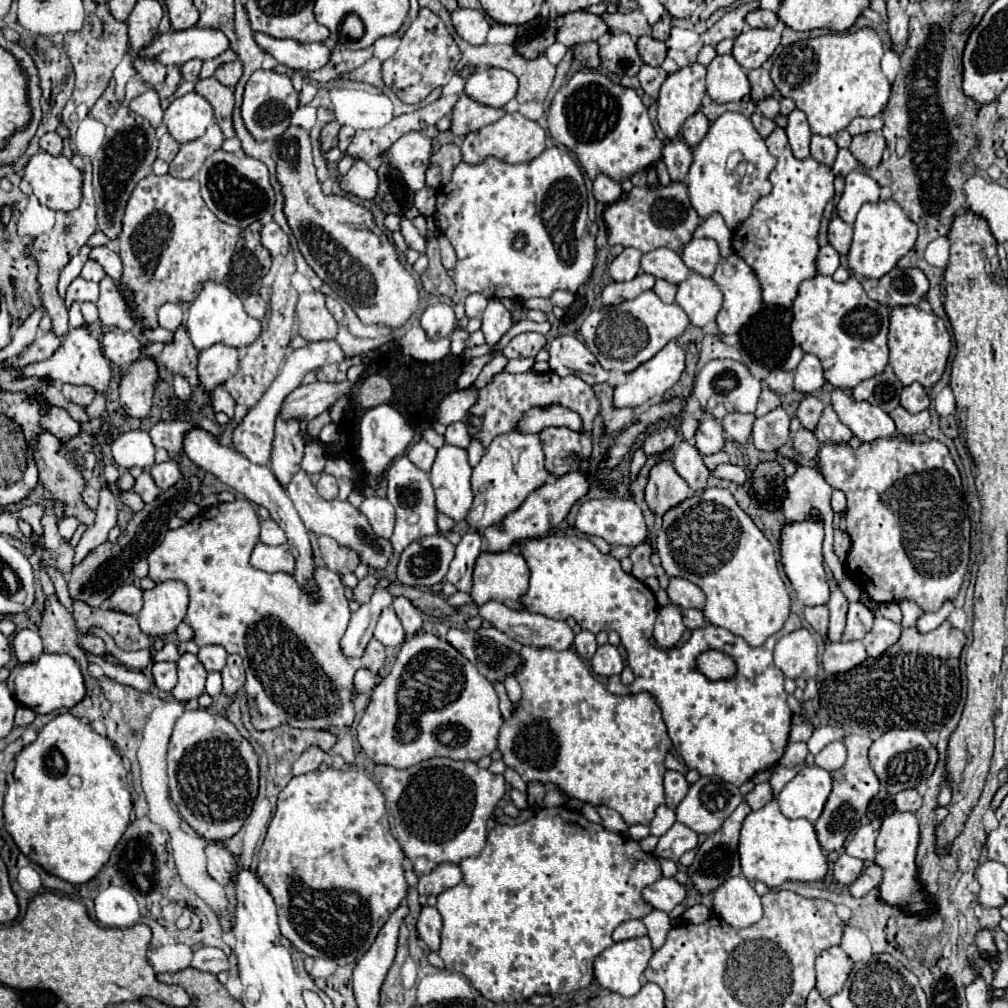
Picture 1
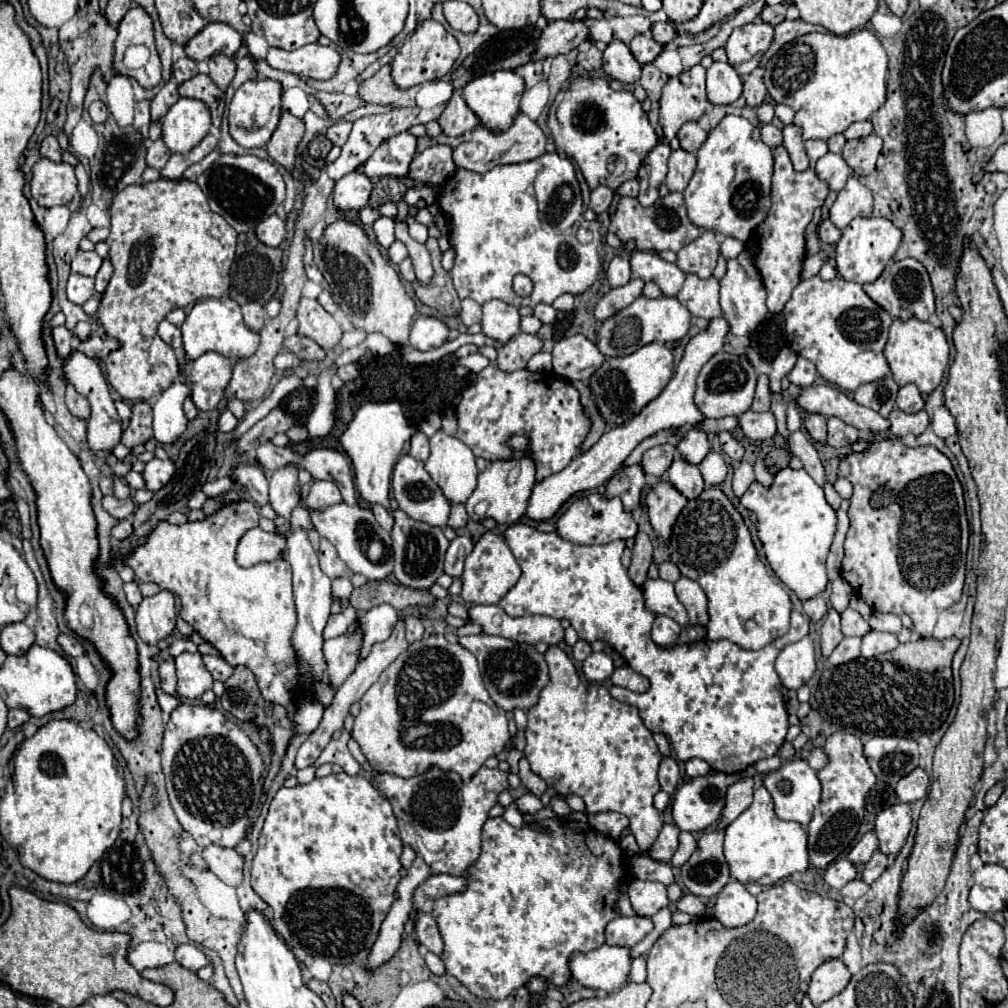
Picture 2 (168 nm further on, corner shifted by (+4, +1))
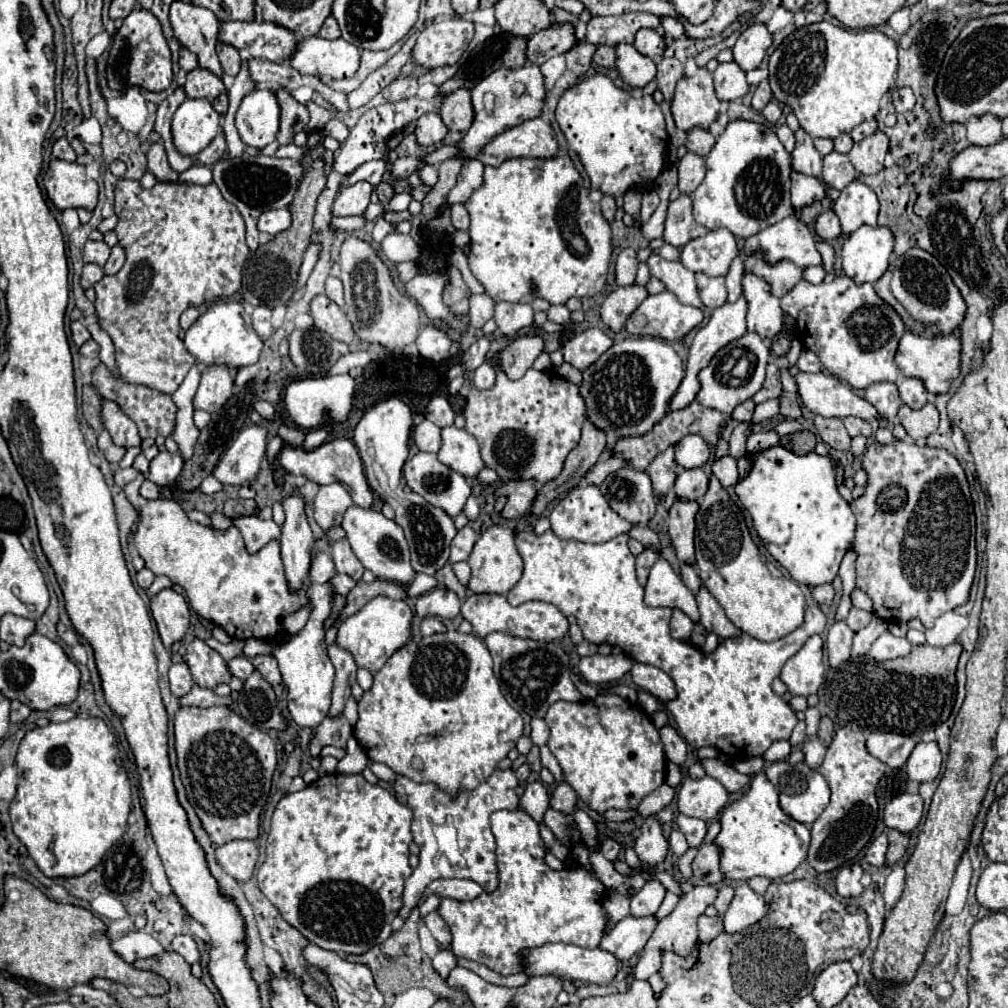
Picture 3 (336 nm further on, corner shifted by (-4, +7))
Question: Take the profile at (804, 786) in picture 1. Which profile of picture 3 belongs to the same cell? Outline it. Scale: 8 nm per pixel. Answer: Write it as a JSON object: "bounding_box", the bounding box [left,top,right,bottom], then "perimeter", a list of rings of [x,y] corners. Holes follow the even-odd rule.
{"bounding_box":[765,761,829,827],"perimeter":[[[777,761],[777,763],[771,763],[767,769],[765,769],[765,775],[767,779],[777,787],[779,791],[779,803],[781,803],[781,809],[805,823],[807,827],[823,813],[825,805],[829,803],[829,785],[827,781],[821,777],[821,773],[817,769],[811,769],[807,767],[805,763],[797,763],[797,765],[791,765],[789,761]]]}

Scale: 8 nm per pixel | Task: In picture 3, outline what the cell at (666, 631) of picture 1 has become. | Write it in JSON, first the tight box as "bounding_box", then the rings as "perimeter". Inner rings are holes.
{"bounding_box":[669,609,693,641],"perimeter":[[[675,609],[673,615],[671,615],[671,623],[669,625],[671,625],[671,637],[673,639],[683,639],[683,641],[689,639],[691,629],[693,629],[693,621],[683,611]]]}

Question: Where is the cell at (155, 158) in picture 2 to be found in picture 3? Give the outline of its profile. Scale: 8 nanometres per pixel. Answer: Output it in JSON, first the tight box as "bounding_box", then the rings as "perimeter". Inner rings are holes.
{"bounding_box":[147,141,179,181],"perimeter":[[[161,141],[153,143],[151,149],[147,151],[147,169],[159,181],[177,181],[177,177],[179,177],[179,173],[173,171],[167,161],[167,153],[165,153],[165,147],[161,145]]]}

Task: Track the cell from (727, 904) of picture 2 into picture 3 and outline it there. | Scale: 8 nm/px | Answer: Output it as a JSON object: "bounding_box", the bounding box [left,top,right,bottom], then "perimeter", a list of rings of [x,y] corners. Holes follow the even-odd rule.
{"bounding_box":[723,881,765,933],"perimeter":[[[745,881],[735,887],[735,897],[723,917],[723,925],[727,933],[741,931],[753,923],[757,923],[765,915],[765,899],[755,893]]]}

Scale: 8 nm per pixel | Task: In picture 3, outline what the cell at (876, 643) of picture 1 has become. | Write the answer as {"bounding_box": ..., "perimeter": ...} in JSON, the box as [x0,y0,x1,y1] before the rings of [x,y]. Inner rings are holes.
{"bounding_box":[869,631,913,661],"perimeter":[[[887,631],[887,633],[883,633],[883,635],[871,645],[869,655],[871,655],[873,659],[877,659],[877,661],[885,661],[885,659],[895,659],[895,657],[907,655],[911,649],[913,649],[913,645],[911,645],[907,639],[895,637],[895,635],[891,635],[891,633]]]}

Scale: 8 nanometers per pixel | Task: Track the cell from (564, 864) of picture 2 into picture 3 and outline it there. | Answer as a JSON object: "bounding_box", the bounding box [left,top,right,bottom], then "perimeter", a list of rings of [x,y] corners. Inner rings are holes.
{"bounding_box":[439,809,609,977],"perimeter":[[[521,809],[515,811],[495,811],[491,815],[491,829],[497,843],[497,869],[499,869],[499,887],[493,893],[481,893],[471,901],[457,901],[457,899],[443,899],[439,907],[439,915],[451,927],[451,951],[455,957],[463,957],[469,961],[479,961],[493,969],[495,973],[507,977],[525,971],[523,951],[535,949],[547,943],[571,943],[579,947],[597,947],[605,929],[609,925],[607,911],[603,907],[605,899],[605,885],[595,875],[593,867],[585,869],[583,865],[555,871],[545,863],[547,849],[539,835],[537,823]]]}

